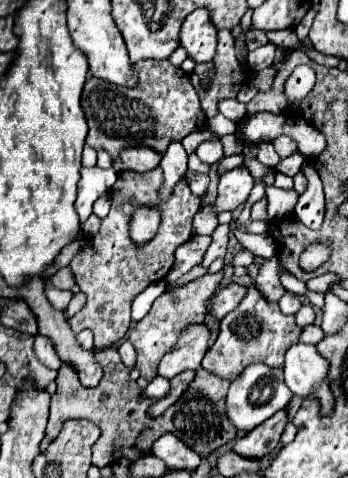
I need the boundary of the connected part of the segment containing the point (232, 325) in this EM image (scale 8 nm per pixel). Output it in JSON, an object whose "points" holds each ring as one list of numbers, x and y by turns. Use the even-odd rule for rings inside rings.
{"points":[[254,285,248,287,246,299,222,319,220,335,216,343,208,349,202,367,222,379,236,379,244,367,250,363,266,363,268,367,282,367,284,363,284,351,298,341,300,327,296,325,292,315,284,315,278,305,268,303,262,299,258,289]]}

